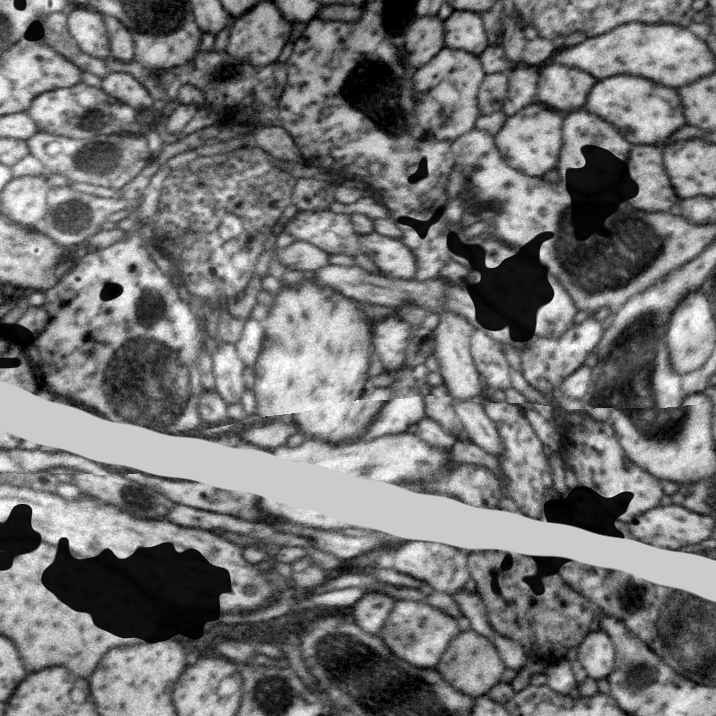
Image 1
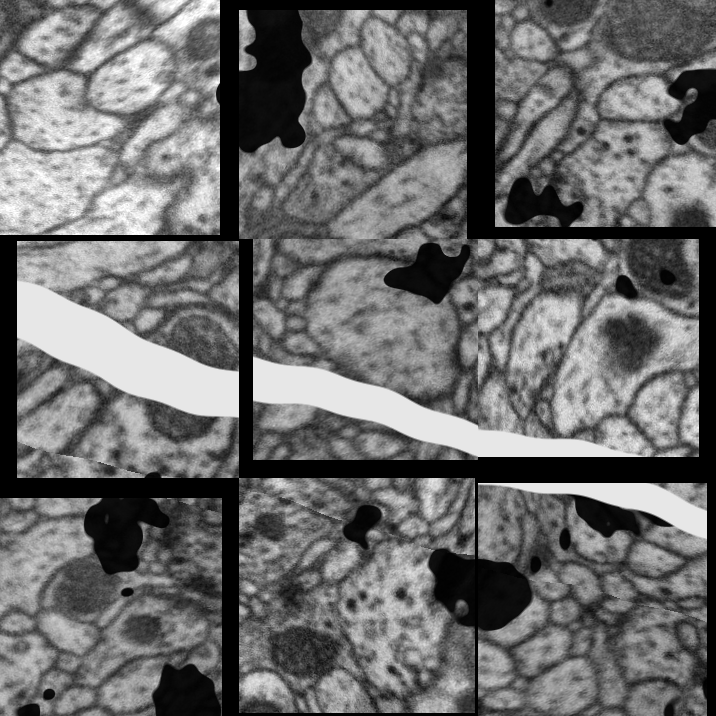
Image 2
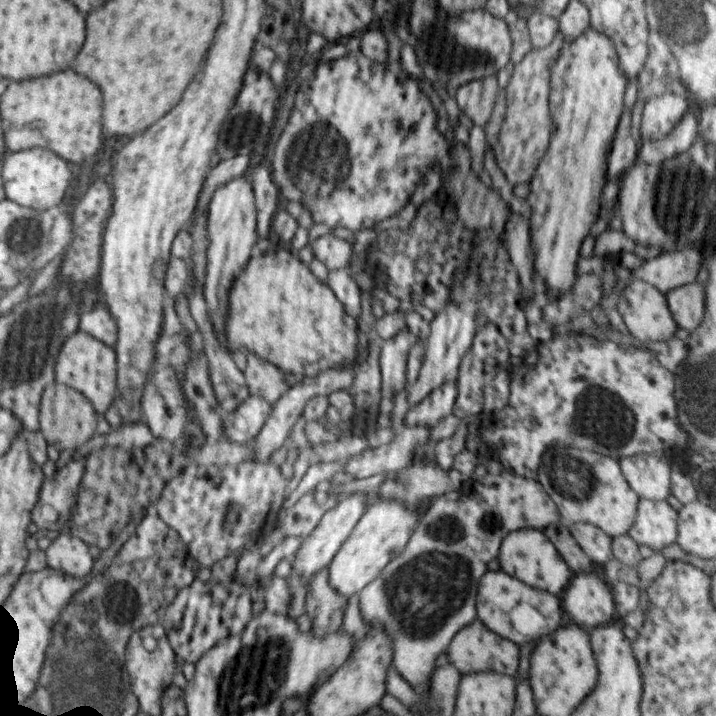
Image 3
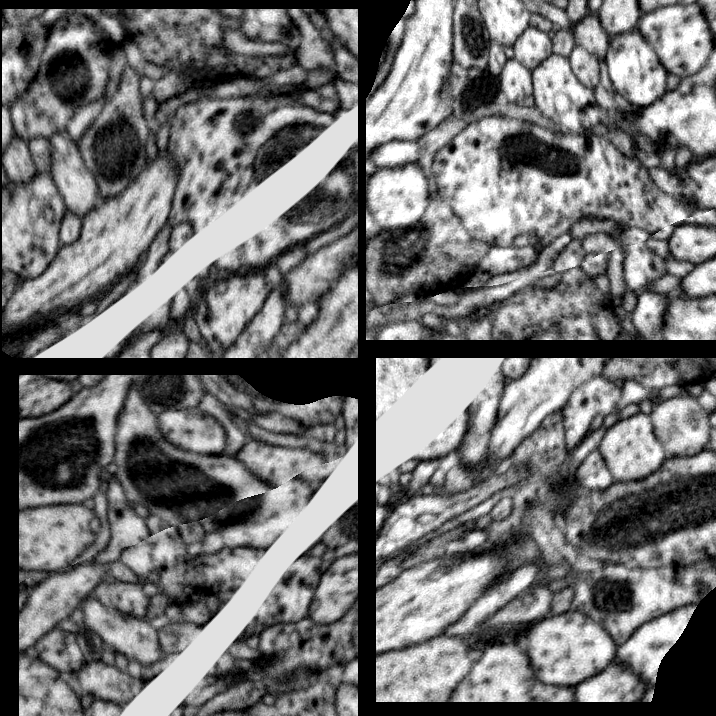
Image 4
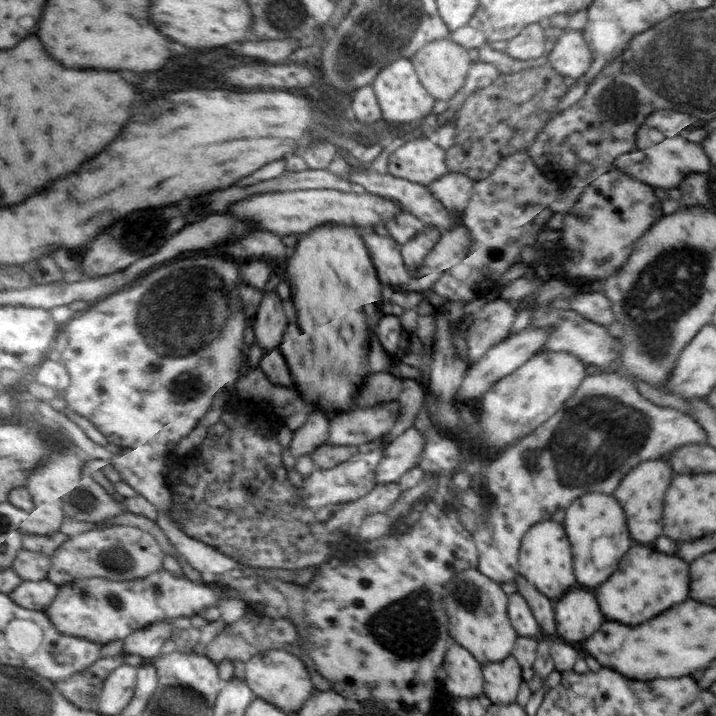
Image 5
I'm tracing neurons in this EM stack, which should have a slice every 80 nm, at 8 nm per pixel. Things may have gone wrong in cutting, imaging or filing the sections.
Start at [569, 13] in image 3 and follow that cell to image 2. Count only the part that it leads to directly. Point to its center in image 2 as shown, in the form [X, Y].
[75, 699]

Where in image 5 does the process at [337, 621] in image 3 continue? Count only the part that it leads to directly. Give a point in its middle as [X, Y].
[570, 334]

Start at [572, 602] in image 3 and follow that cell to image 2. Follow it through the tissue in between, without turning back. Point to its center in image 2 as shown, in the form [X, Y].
[650, 560]

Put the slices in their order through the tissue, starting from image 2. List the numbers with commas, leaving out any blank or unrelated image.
2, 4, 1, 5, 3

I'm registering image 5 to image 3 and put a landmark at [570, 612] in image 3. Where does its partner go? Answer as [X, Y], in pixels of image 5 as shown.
[587, 594]

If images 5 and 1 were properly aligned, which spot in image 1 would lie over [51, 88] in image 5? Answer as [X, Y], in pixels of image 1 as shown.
[93, 632]

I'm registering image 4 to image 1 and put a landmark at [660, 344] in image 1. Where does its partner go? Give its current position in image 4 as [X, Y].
[178, 459]

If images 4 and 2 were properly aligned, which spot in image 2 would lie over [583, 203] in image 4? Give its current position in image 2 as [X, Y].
[461, 529]

